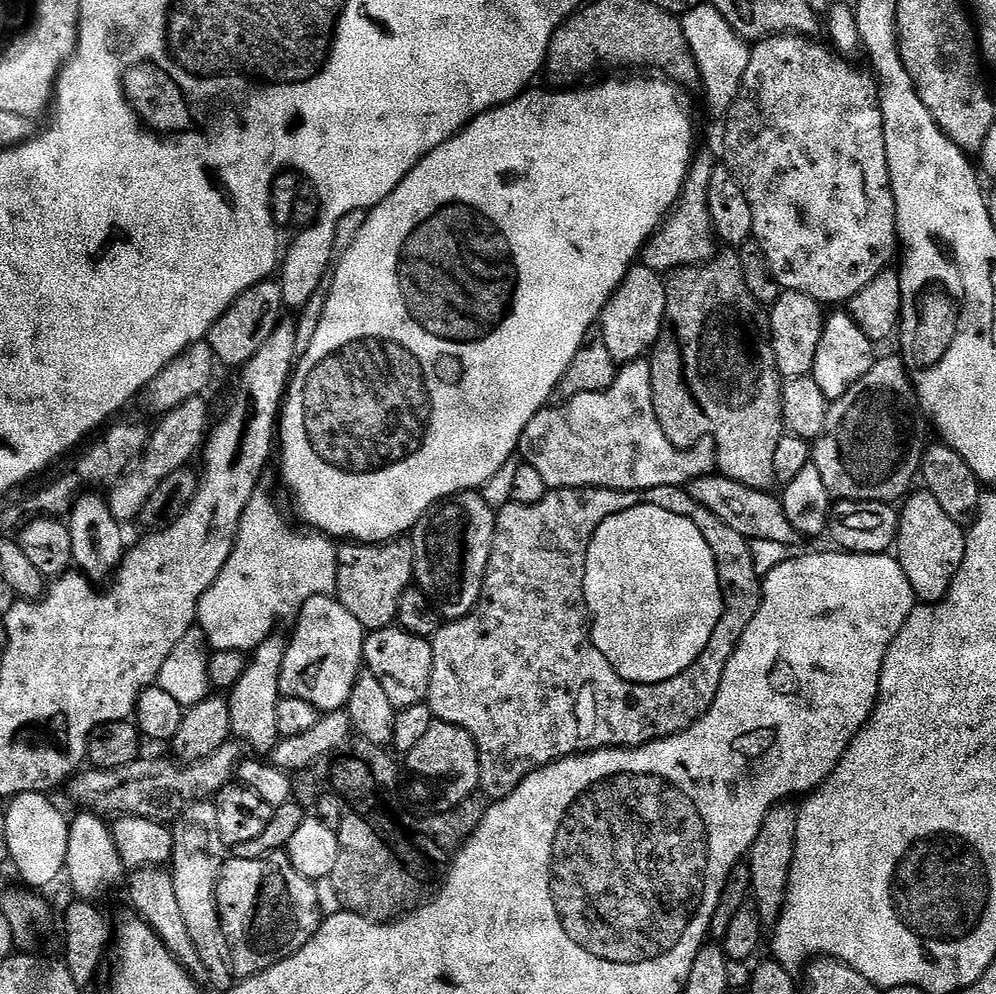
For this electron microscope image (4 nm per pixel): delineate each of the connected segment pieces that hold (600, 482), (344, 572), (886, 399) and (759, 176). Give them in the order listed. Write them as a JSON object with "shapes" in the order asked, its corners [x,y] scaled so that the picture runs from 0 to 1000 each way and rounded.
{"shapes":[[[[650,361],[626,367],[618,382],[607,394],[580,396],[580,400],[565,403],[562,410],[546,409],[528,429],[520,452],[525,466],[531,467],[555,491],[614,491],[618,495],[683,491],[692,485],[716,478],[719,470],[719,449],[704,445],[697,451],[684,453],[676,449],[665,433],[655,399],[655,368]]],[[[399,541],[389,547],[345,545],[337,552],[339,581],[336,603],[340,604],[369,636],[379,636],[398,628],[400,606],[409,592],[415,591],[416,553],[409,542]]],[[[903,357],[888,358],[885,362],[883,359],[845,400],[834,403],[827,435],[817,444],[813,463],[821,469],[831,496],[840,504],[907,504],[924,473],[923,422],[920,390],[907,361]]],[[[788,34],[772,36],[755,48],[753,66],[749,66],[749,78],[745,78],[743,93],[729,118],[731,130],[727,133],[727,157],[731,160],[728,161],[729,167],[743,182],[753,203],[753,215],[757,215],[755,235],[758,244],[765,247],[765,257],[784,291],[813,296],[813,300],[822,302],[827,308],[847,308],[857,301],[865,288],[878,284],[880,277],[895,267],[892,265],[895,264],[896,257],[897,262],[901,257],[900,204],[896,198],[896,184],[890,163],[890,139],[886,131],[884,94],[879,79],[870,71],[862,72],[858,63],[840,54],[830,43],[818,44],[817,41],[818,39],[802,34]]]]}

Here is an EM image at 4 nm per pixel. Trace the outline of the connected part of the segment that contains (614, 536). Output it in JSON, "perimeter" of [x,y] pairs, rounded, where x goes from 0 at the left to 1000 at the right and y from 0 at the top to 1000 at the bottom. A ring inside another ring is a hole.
{"perimeter":[[[641,503],[631,511],[606,519],[600,533],[592,541],[592,553],[588,553],[588,575],[582,575],[582,604],[586,604],[586,644],[594,648],[594,656],[602,656],[602,664],[606,664],[610,672],[614,672],[614,680],[618,680],[622,688],[631,688],[631,692],[663,692],[663,688],[675,688],[675,684],[683,684],[683,680],[691,676],[687,674],[691,666],[706,664],[712,649],[715,648],[716,640],[719,640],[724,624],[727,624],[731,615],[731,597],[726,585],[723,584],[722,568],[723,563],[719,554],[716,554],[715,547],[711,546],[709,549],[701,533],[693,525],[675,519],[671,511],[665,511],[655,503]],[[620,676],[627,676],[627,680],[639,680],[641,688],[629,686]]]}

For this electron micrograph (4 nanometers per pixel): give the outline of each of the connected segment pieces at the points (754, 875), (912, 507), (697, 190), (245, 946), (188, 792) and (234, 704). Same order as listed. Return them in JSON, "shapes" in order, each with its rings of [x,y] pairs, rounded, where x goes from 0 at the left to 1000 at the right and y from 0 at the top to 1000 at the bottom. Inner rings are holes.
{"shapes":[[[[798,808],[781,809],[769,819],[769,827],[765,827],[765,835],[761,835],[761,843],[757,843],[755,853],[749,862],[755,888],[754,904],[763,921],[763,928],[768,935],[778,935],[789,907],[793,875],[797,867],[799,854],[799,836],[801,835],[801,813]]],[[[931,493],[923,494],[917,494],[903,512],[904,528],[898,558],[910,581],[914,581],[921,605],[925,609],[941,608],[954,594],[956,582],[966,569],[970,557],[970,535],[965,528],[954,525],[954,520],[946,514],[946,509],[942,509],[942,501],[938,501],[938,497]]],[[[705,153],[696,160],[695,168],[691,171],[681,208],[648,245],[645,255],[646,269],[664,276],[674,276],[680,270],[706,268],[720,257],[721,245],[713,223],[713,179],[720,166],[715,162],[713,154]]],[[[285,855],[250,865],[226,864],[225,874],[221,876],[221,885],[217,889],[217,911],[221,916],[221,935],[229,952],[231,973],[241,984],[258,982],[271,976],[271,972],[279,972],[279,968],[299,960],[299,956],[315,944],[323,929],[316,888],[295,875]]],[[[230,746],[219,751],[219,755],[215,755],[207,763],[194,765],[188,771],[176,764],[168,764],[148,765],[148,763],[142,763],[121,773],[105,777],[101,773],[94,772],[89,772],[88,777],[77,776],[76,780],[67,786],[68,801],[77,809],[77,814],[83,815],[85,818],[95,818],[101,823],[134,821],[153,825],[156,829],[172,830],[189,810],[208,806],[210,803],[216,802],[218,797],[222,797],[228,789],[234,788],[237,773],[243,764],[243,753],[240,747]]],[[[281,638],[268,640],[259,651],[253,653],[249,660],[249,669],[239,682],[239,686],[228,697],[231,710],[231,730],[233,739],[246,754],[254,753],[254,758],[269,759],[282,743],[277,728],[279,706],[282,704],[281,683],[283,682],[283,666],[289,653],[289,644]]]]}

